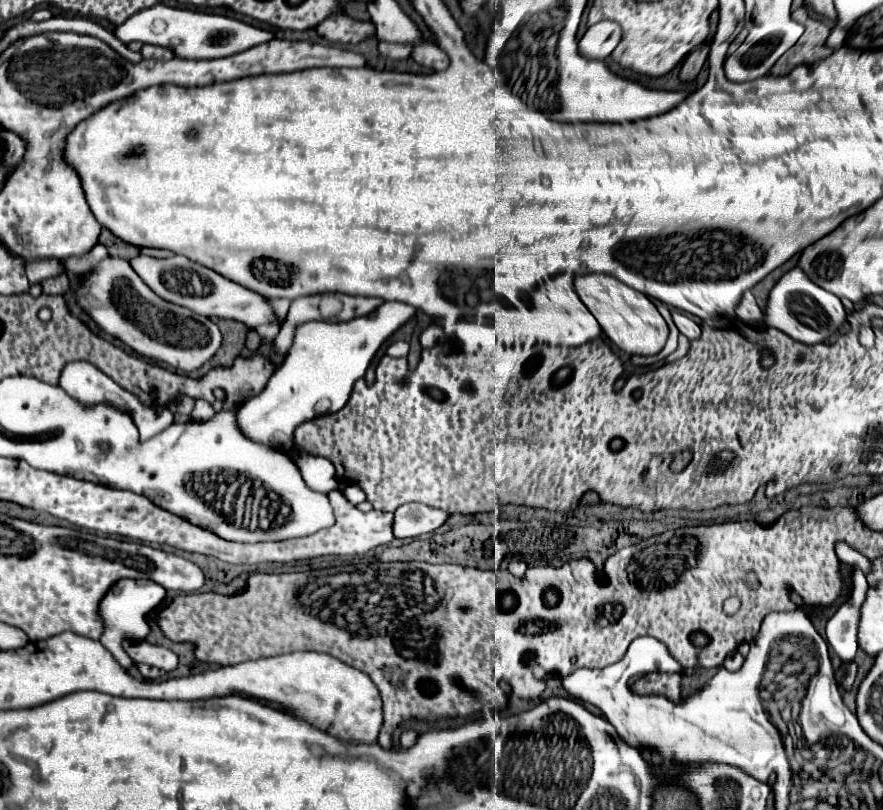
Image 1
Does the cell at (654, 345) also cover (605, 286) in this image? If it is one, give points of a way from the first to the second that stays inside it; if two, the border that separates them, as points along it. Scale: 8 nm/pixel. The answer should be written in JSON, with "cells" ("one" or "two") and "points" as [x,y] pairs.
{"cells":"one","points":[[634,321],[613,290]]}

